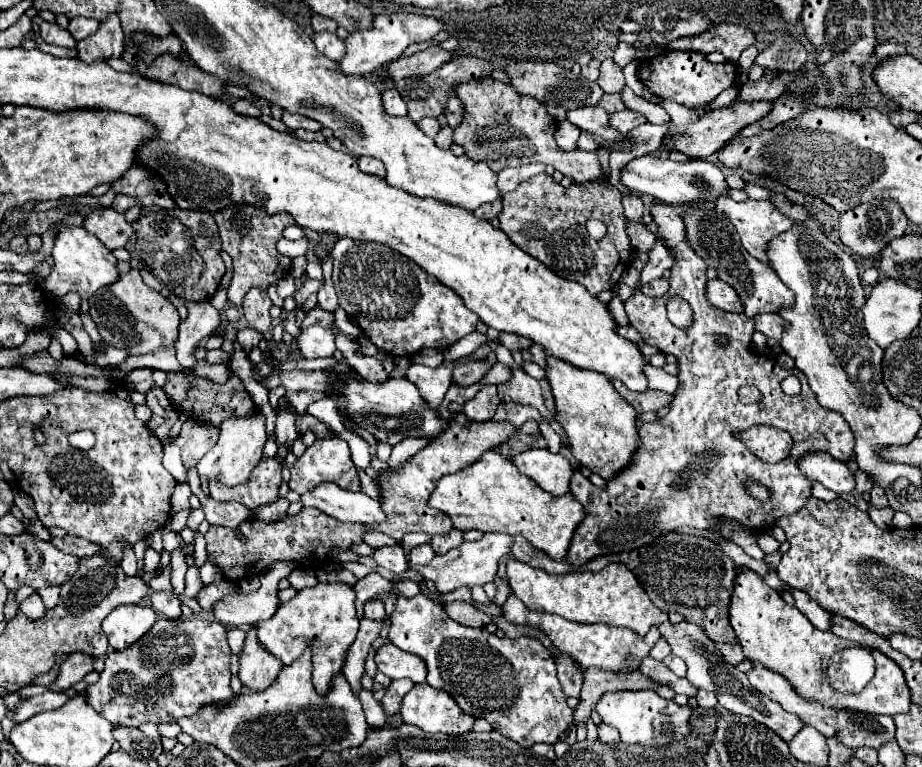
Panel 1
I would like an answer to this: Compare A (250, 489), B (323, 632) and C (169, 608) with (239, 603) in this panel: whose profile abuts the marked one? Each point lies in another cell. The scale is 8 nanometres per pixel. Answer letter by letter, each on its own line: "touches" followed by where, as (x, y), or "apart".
A: apart
B: touches (268, 618)
C: apart

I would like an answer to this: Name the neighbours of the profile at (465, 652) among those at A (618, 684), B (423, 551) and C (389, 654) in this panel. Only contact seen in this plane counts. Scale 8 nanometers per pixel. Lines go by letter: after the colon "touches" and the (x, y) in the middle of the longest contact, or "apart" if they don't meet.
A: touches (572, 717)
B: apart
C: touches (413, 654)

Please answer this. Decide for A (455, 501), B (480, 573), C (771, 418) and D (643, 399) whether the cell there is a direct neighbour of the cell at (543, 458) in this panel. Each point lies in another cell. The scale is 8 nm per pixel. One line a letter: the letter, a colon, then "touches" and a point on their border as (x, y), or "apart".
A: touches (536, 482)
B: apart
C: touches (570, 480)
D: apart

